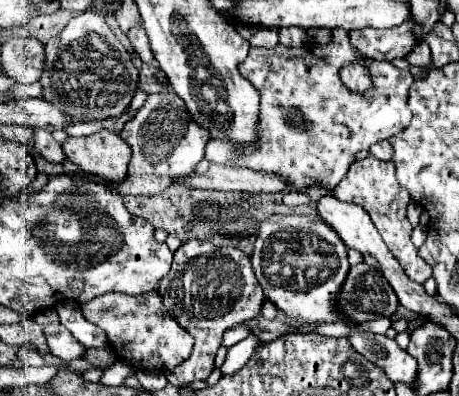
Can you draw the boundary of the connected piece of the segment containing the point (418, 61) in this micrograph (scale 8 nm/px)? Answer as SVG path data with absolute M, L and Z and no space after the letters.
M418 43L418 47L414 47L414 51L412 51L412 55L408 55L408 63L428 67L430 65L430 47L428 47L428 43Z

